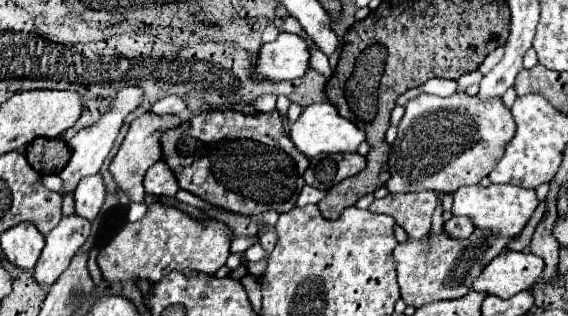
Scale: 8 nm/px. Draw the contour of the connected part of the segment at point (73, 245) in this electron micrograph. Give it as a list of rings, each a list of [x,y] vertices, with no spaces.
[[[72,214],[72,216],[64,216],[60,220],[60,224],[46,236],[46,246],[36,262],[36,270],[34,270],[34,278],[40,286],[52,286],[58,276],[66,270],[66,266],[70,266],[70,258],[74,258],[74,254],[80,250],[80,246],[86,242],[90,234],[90,220],[86,218],[78,218],[78,214]]]

